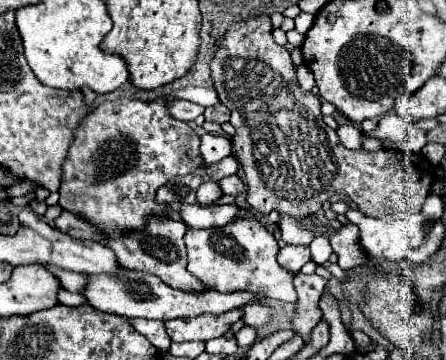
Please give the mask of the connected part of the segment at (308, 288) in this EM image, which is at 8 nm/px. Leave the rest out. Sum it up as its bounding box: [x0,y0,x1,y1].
[292,273,326,343]

